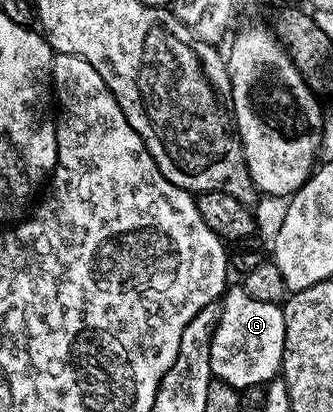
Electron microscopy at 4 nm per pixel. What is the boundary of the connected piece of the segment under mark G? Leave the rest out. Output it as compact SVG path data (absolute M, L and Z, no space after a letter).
M242 287L231 289L229 288L223 294L220 317L217 320L217 327L213 331L213 339L210 343L210 367L213 378L230 383L241 391L267 386L269 381L277 380L284 364L286 323L284 322L283 308L275 301L250 299L250 295Z

